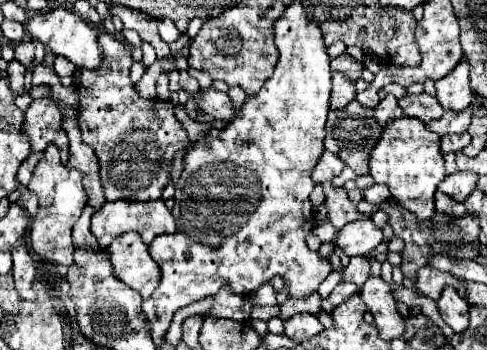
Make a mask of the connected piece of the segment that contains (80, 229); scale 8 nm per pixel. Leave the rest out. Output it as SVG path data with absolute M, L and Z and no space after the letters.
M85 206L85 208L83 208L83 214L81 214L81 218L77 220L77 224L75 224L75 228L73 228L73 242L75 242L75 244L99 246L97 240L95 240L95 236L93 236L91 230L89 230L89 220L91 220L93 212L95 212L95 210L93 210L91 206Z

